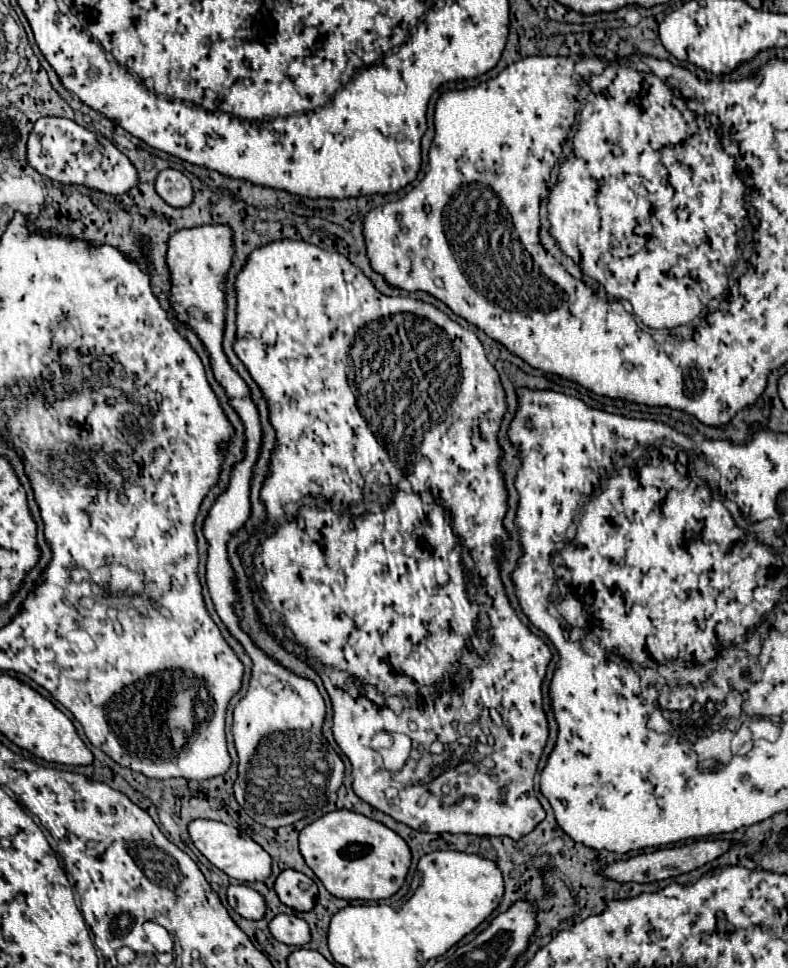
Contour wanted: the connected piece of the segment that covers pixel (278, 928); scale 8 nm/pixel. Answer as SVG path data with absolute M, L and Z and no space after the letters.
M278 914L270 920L268 924L270 928L270 934L282 942L282 944L288 944L288 946L304 946L308 940L310 940L310 928L304 920L296 918L294 914L288 916L288 914Z

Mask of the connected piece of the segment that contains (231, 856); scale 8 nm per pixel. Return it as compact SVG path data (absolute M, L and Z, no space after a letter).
M192 820L188 824L188 834L194 846L230 878L236 878L240 882L256 882L266 880L270 876L270 856L252 838L242 836L236 828L216 820Z

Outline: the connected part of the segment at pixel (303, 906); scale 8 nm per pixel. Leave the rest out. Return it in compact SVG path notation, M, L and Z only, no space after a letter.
M296 870L280 872L276 878L276 884L274 884L274 890L276 890L280 902L296 912L312 910L314 902L316 902L316 892L318 892L316 884L308 876L300 874Z

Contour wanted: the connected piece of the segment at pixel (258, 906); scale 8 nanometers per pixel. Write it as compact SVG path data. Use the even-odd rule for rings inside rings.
M244 884L228 886L226 900L232 906L232 910L238 912L242 918L260 920L264 916L264 910L266 910L264 898L250 886L244 886Z

